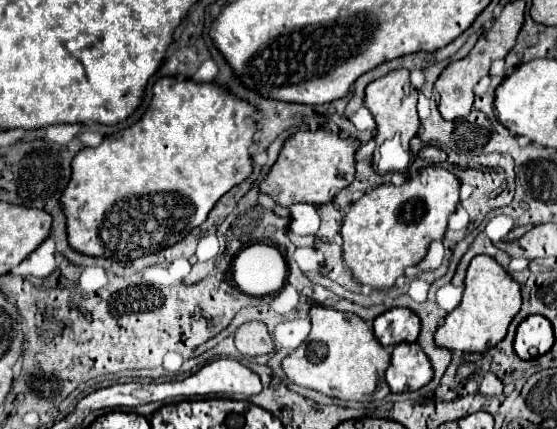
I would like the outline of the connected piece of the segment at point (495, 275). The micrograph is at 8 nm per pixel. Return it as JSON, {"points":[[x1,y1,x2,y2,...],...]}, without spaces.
{"points":[[489,256,473,258,467,268,465,278,465,292,461,304,447,314,445,324,437,328,437,344,443,344,443,348,449,348,453,352,485,352,499,344,511,320,521,308,521,284,513,280,507,270,497,264,497,260]]}

